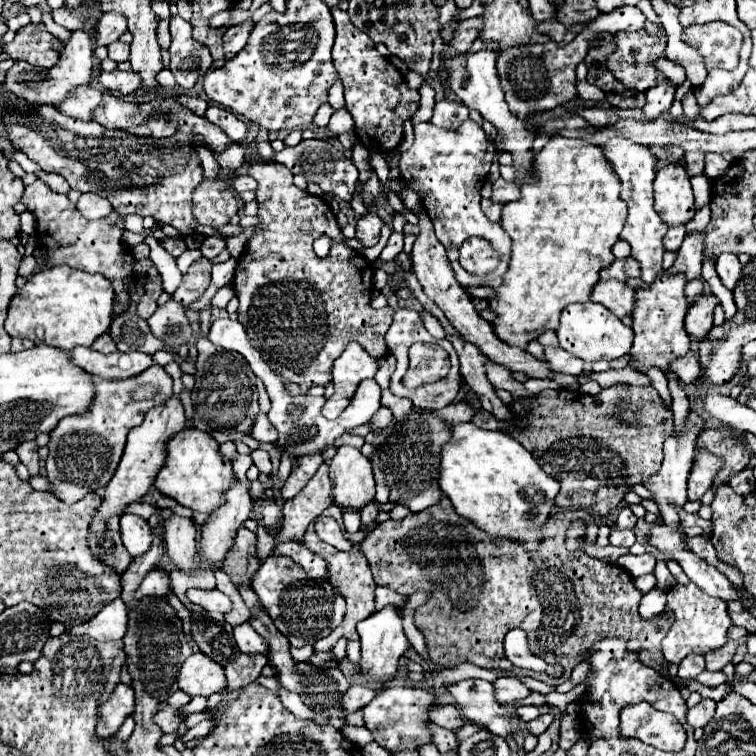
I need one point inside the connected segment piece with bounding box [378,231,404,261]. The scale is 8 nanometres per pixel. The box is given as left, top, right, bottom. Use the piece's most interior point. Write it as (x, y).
(394, 246)

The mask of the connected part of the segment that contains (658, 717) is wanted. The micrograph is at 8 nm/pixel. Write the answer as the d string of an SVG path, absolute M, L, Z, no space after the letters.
M641 702L633 708L623 708L621 712L621 736L627 738L639 738L649 746L661 748L661 750L681 750L685 746L685 730L679 724L679 720L673 714L659 712L651 708L651 704Z

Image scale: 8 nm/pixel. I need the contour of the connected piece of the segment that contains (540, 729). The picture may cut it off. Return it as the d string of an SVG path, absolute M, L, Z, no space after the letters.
M549 712L549 714L545 714L545 716L541 716L541 718L535 718L535 720L531 720L531 722L527 722L525 724L525 730L529 732L529 734L533 734L533 736L539 736L539 734L543 734L545 730L547 730L547 726L553 722L553 712Z

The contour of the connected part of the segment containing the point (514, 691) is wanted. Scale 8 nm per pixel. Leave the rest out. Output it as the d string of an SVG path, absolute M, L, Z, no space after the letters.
M499 678L493 682L493 688L495 688L495 700L501 704L521 700L531 694L517 678Z

